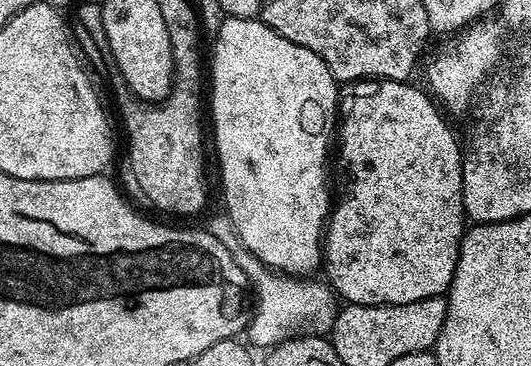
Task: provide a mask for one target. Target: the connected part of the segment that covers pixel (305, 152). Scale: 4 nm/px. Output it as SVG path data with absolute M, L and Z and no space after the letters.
M230 16L222 19L221 29L217 32L217 41L213 44L213 140L217 143L217 160L221 163L221 188L225 191L225 208L229 211L229 220L233 223L233 228L237 231L237 236L241 239L243 247L249 251L248 255L254 260L258 260L260 264L264 264L266 268L286 276L294 278L309 278L314 275L313 272L322 267L323 264L323 237L325 235L325 225L329 219L331 211L331 196L329 200L329 135L334 135L335 125L339 120L339 84L333 79L331 70L327 70L327 66L323 62L323 58L319 58L319 54L315 54L311 50L307 50L307 46L295 46L295 42L287 42L287 38L283 38L279 34L275 34L275 30L271 30L271 26L267 26L260 18L256 20L248 20L247 18L235 18Z

